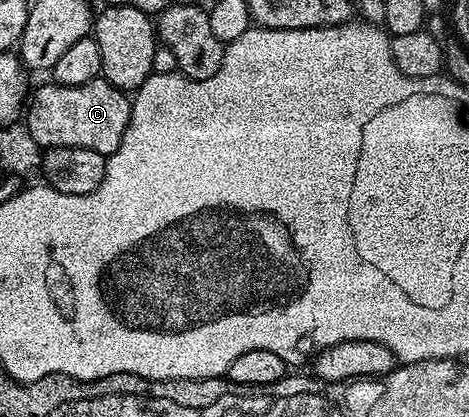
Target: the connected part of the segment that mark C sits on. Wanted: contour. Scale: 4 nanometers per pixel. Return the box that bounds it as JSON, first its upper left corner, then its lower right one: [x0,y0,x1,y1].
[23,77,130,157]

